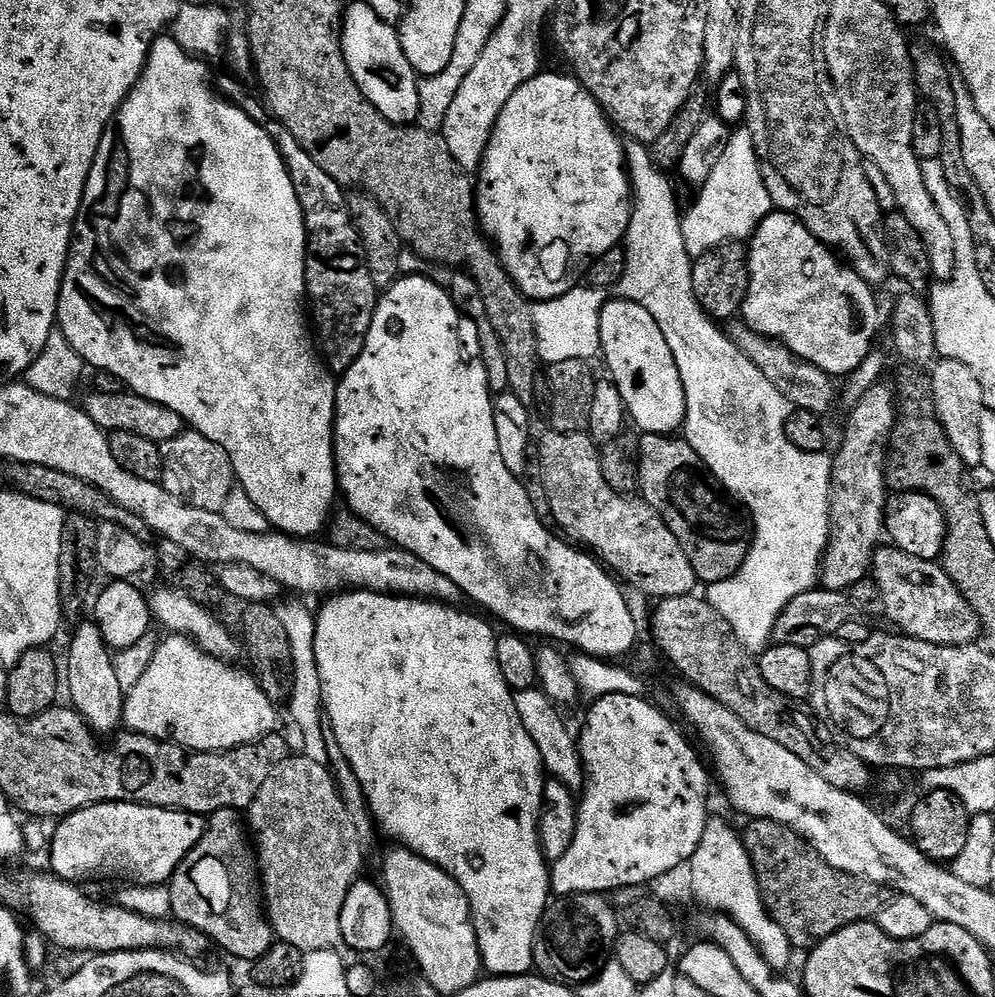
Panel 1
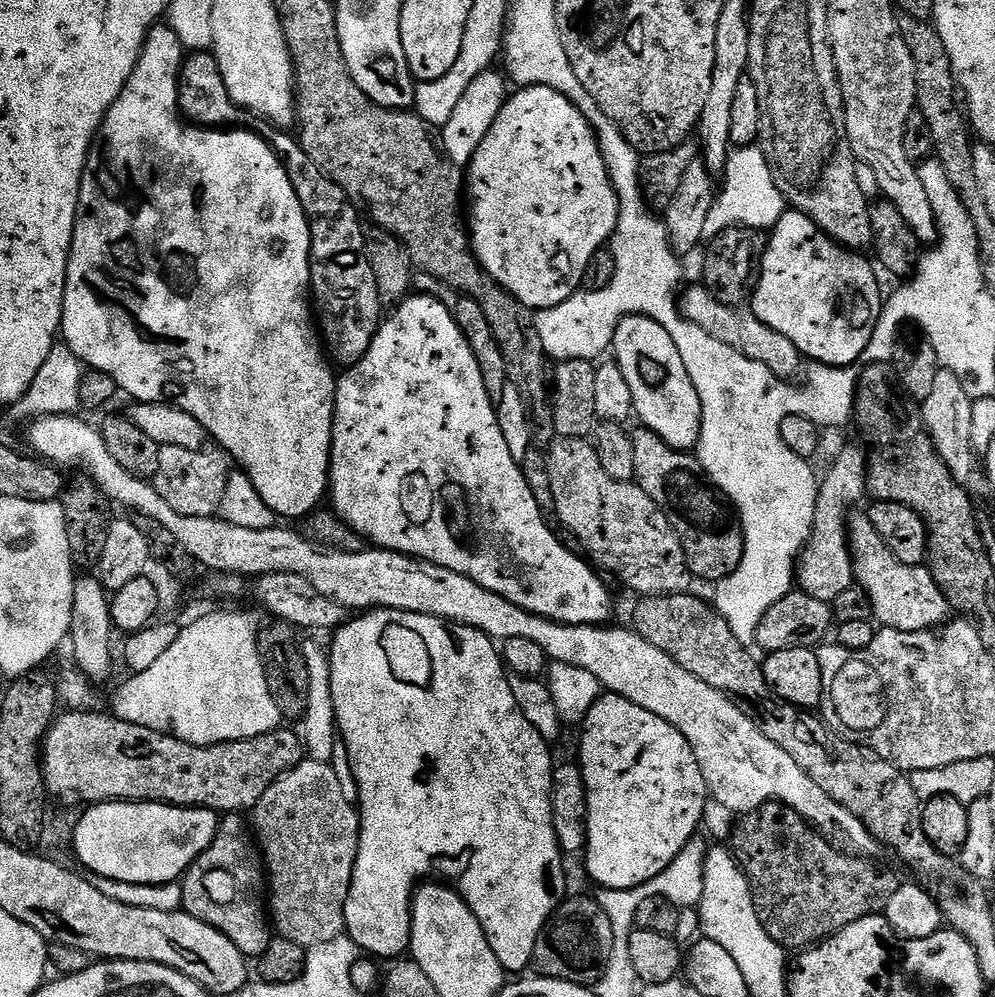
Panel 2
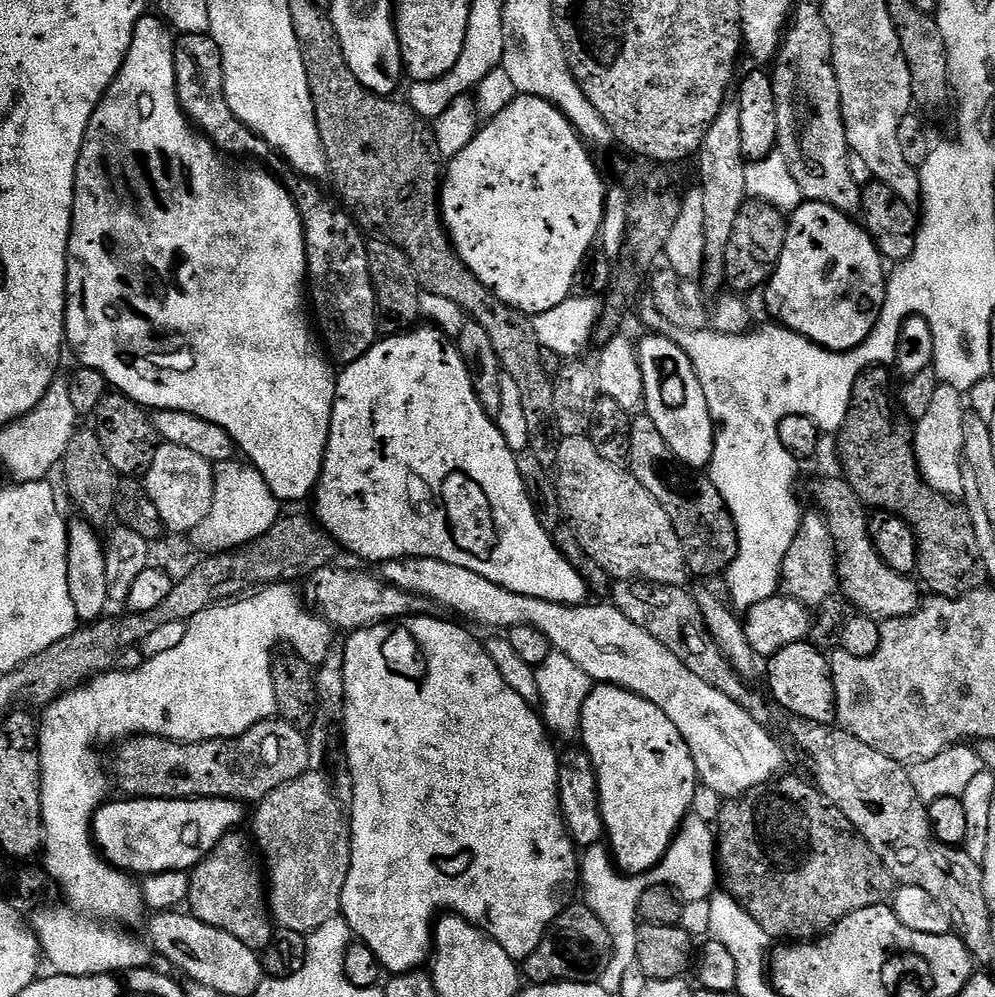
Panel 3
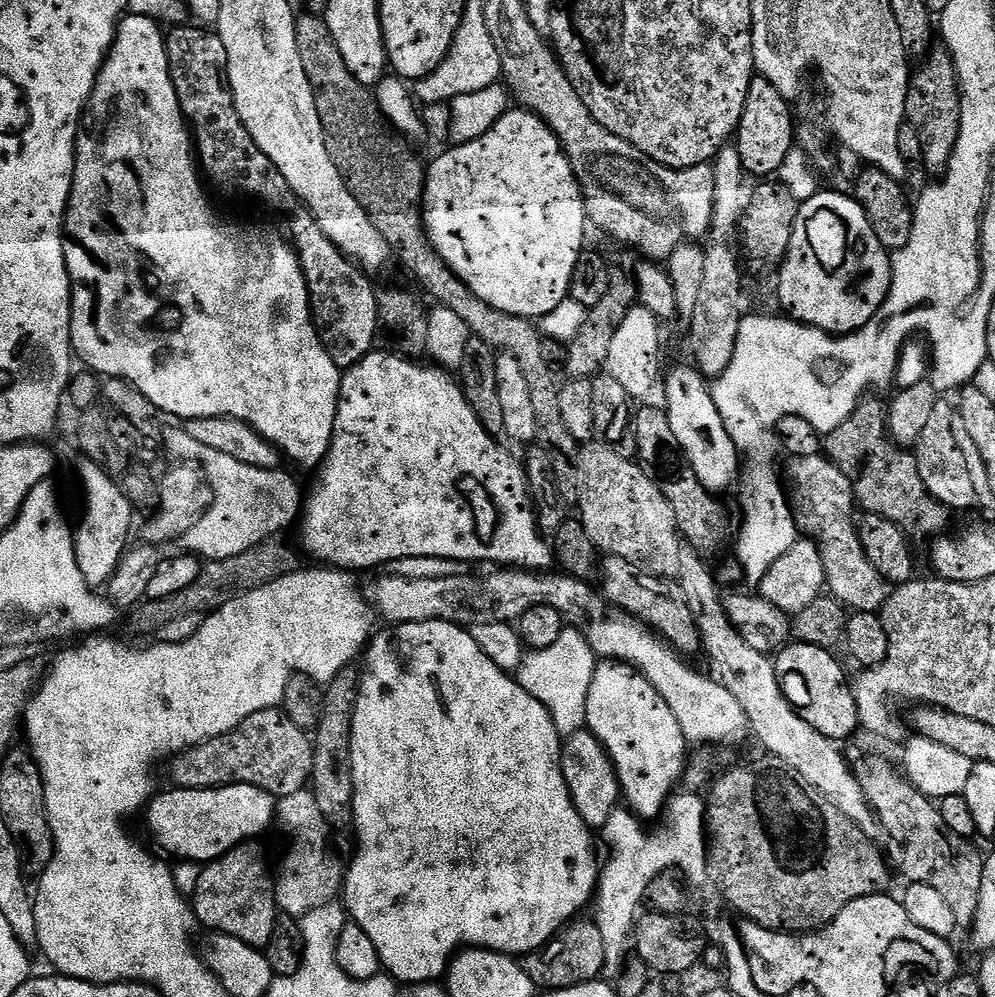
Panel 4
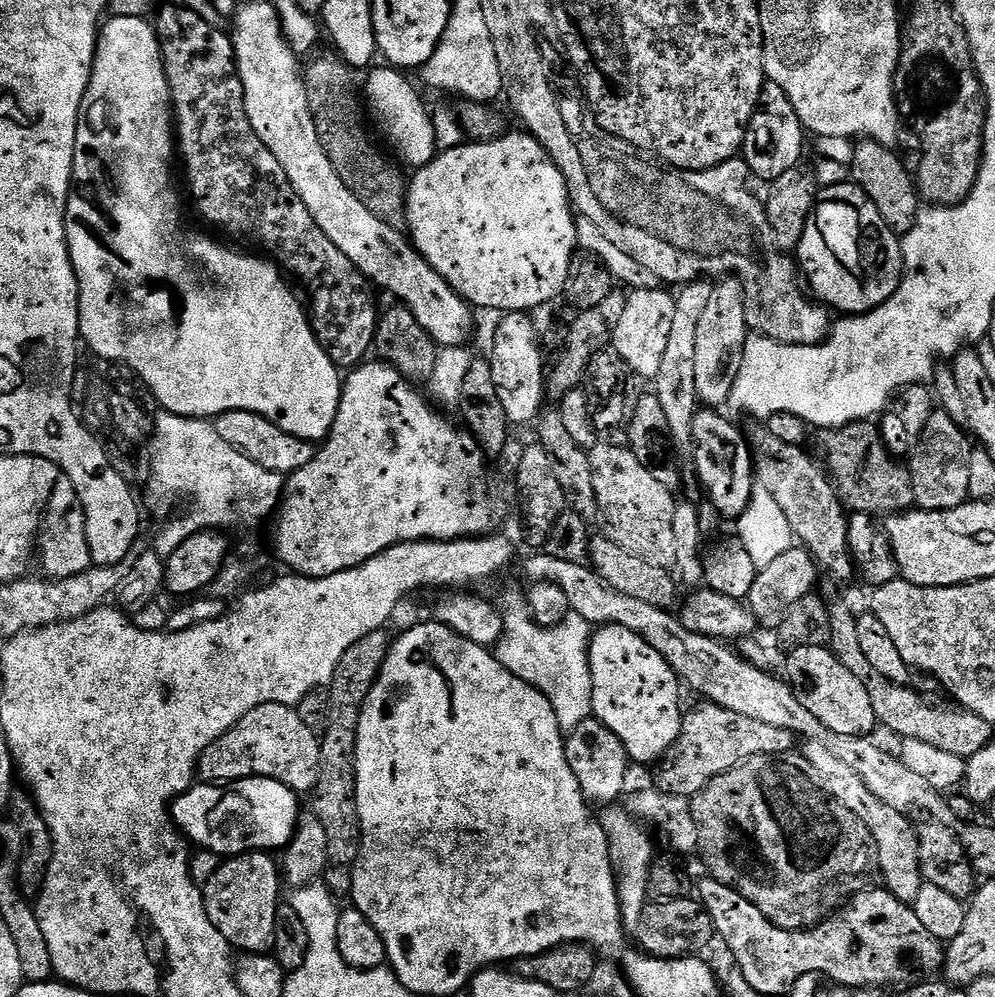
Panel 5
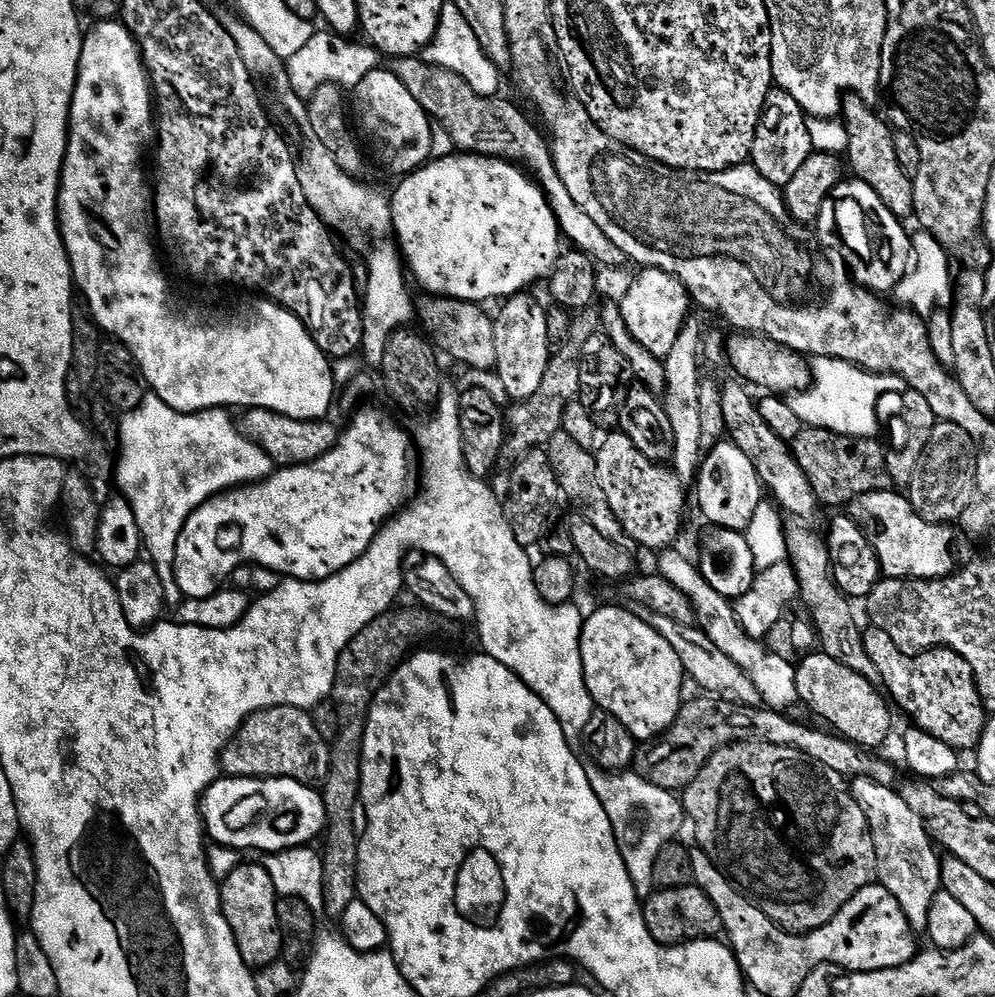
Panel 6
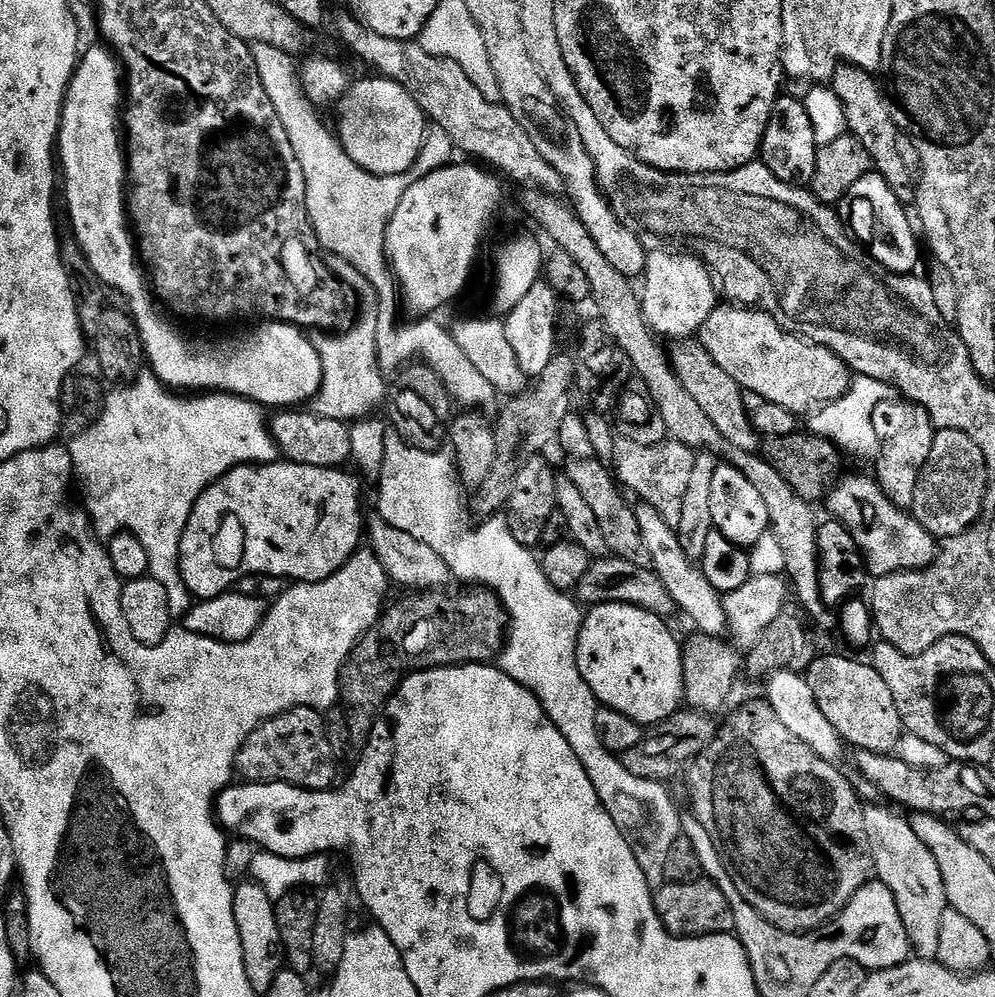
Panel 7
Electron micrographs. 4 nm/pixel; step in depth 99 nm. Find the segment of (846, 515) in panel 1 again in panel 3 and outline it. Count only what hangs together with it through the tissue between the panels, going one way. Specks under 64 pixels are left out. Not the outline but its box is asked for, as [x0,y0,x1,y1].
[780,511,838,610]

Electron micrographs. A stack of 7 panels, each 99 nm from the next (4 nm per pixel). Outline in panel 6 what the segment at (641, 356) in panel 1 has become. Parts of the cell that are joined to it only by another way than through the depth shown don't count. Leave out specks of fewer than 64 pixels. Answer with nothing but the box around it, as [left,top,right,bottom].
[694,438,762,534]

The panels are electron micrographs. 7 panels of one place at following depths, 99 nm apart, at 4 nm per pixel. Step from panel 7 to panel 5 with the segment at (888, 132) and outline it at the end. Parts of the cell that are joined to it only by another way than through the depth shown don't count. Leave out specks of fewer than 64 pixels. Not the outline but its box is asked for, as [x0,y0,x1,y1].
[850,139,922,234]

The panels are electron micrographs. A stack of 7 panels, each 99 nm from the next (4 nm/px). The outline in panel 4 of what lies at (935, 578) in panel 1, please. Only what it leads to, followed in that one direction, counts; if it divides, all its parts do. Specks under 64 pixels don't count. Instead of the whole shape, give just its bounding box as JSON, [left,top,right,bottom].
[786,455,890,613]

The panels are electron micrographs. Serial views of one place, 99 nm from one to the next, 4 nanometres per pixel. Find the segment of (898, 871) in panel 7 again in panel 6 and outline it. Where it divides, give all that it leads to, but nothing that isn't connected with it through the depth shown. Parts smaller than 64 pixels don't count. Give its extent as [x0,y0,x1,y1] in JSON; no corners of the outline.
[850,776,941,934]

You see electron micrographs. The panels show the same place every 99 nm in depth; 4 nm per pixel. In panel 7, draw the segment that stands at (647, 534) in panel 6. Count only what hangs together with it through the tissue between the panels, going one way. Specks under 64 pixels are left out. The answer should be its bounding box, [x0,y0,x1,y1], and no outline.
[611,438,694,506]

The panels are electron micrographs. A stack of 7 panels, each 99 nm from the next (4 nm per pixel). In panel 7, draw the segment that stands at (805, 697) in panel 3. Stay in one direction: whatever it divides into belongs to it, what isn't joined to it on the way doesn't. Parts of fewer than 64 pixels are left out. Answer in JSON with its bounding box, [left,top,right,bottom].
[806,655,902,756]

